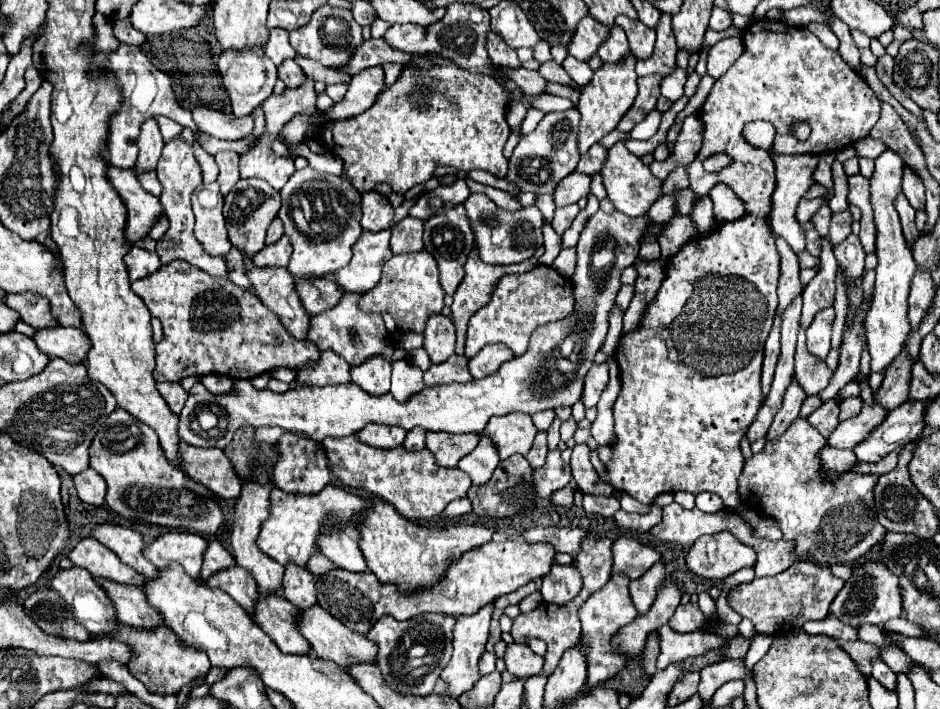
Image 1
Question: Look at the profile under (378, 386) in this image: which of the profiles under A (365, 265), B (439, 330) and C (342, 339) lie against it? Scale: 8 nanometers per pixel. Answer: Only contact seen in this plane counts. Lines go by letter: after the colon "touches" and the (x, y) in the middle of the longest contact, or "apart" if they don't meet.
A: apart
B: apart
C: touches (372, 357)

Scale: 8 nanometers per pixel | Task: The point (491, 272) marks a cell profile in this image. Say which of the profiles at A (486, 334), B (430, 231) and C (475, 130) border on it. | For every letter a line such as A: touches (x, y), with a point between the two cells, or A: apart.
A: touches (490, 297)
B: touches (464, 271)
C: apart

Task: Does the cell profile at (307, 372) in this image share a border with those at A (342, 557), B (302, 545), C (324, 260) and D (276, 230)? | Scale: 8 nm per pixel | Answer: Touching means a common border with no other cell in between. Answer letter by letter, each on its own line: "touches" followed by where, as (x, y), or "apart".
A: apart
B: apart
C: apart
D: apart

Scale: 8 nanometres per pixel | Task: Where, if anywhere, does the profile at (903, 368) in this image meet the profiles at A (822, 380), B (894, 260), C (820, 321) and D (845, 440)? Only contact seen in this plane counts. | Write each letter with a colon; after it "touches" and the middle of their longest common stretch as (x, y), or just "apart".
A: apart
B: touches (892, 361)
C: apart
D: touches (877, 404)

